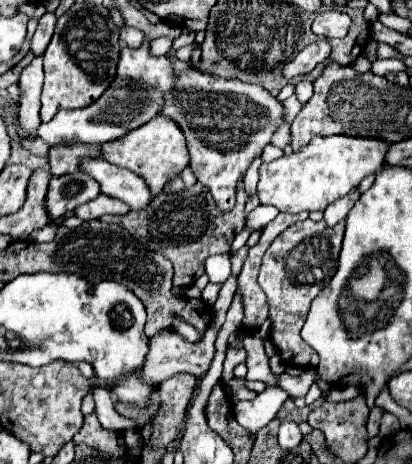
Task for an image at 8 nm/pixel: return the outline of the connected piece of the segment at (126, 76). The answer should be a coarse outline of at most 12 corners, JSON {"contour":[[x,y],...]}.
{"contour":[[149,42],[123,48],[89,108],[37,128],[49,146],[105,144],[161,112],[175,70]]}

